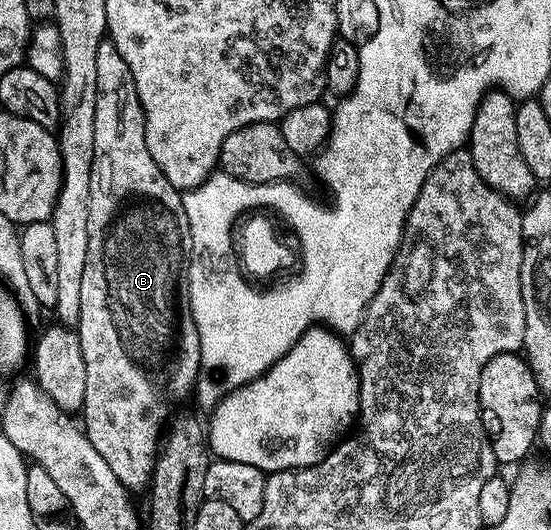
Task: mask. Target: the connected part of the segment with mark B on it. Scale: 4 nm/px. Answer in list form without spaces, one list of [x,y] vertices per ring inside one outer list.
[[[107,38],[98,46],[98,110],[94,110],[94,160],[93,170],[90,174],[89,226],[90,247],[86,253],[86,271],[82,274],[82,310],[78,325],[82,357],[85,358],[86,364],[82,429],[90,442],[94,444],[94,450],[98,450],[98,454],[102,454],[102,458],[106,458],[110,470],[114,470],[116,476],[148,478],[152,475],[152,467],[156,465],[158,445],[162,439],[162,433],[169,423],[170,413],[173,411],[171,408],[179,400],[193,395],[200,372],[200,339],[198,330],[194,326],[194,318],[186,291],[186,265],[190,259],[192,239],[181,189],[170,186],[170,182],[166,182],[166,174],[162,174],[162,170],[158,170],[158,162],[154,162],[154,158],[150,158],[150,150],[146,146],[144,111],[142,102],[138,98],[138,90],[134,86],[134,74],[130,74],[130,66],[126,66],[122,54],[118,54],[118,46],[114,46],[114,42]]]

